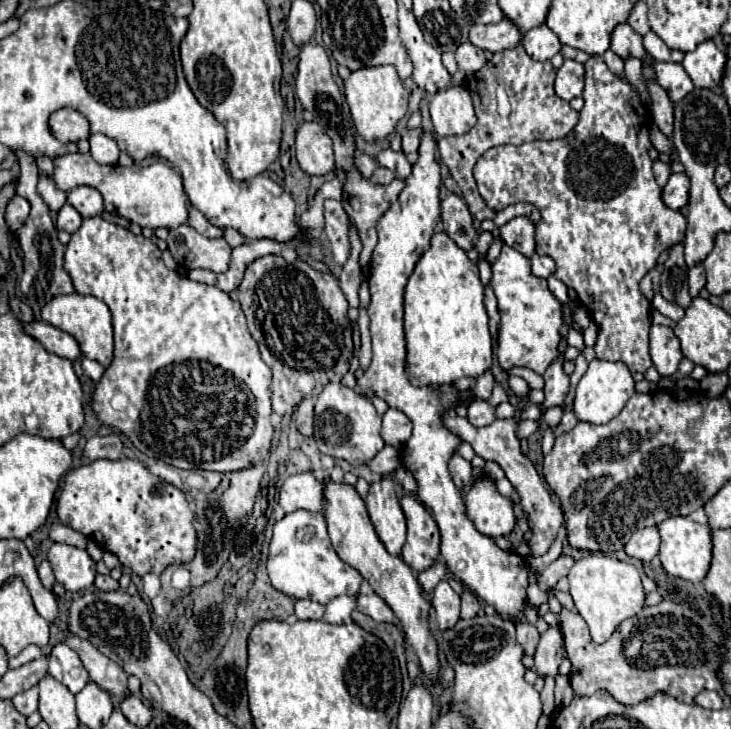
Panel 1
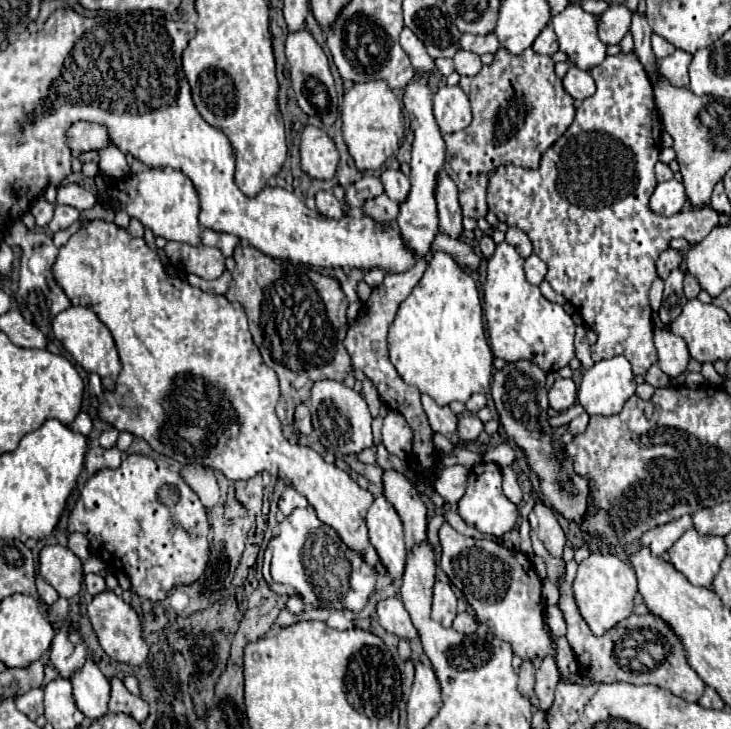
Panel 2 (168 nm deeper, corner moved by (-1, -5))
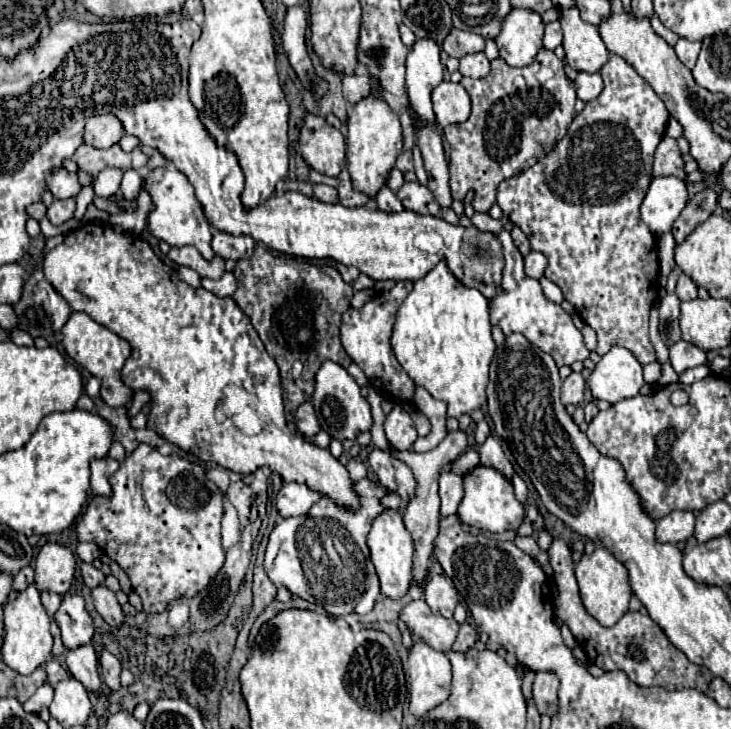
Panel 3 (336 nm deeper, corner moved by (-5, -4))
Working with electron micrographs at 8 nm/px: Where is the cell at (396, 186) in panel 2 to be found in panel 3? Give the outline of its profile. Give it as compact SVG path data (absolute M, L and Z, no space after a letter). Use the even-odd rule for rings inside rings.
M404 182L404 186L396 192L396 196L406 210L412 210L418 214L432 214L432 216L438 216L442 212L442 208L438 206L430 190L418 182Z

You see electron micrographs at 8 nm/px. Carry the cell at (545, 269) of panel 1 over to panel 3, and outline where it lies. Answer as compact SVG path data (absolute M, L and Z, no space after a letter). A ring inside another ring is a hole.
M530 252L526 258L524 258L524 264L526 264L526 274L530 276L530 278L536 278L536 280L540 280L542 276L544 276L544 270L546 270L546 266L548 266L548 260L540 254L540 252Z

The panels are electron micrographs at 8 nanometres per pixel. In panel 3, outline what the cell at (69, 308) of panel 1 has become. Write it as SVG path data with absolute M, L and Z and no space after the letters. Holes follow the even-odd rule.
M74 312L68 322L62 328L62 346L66 350L66 354L80 364L82 368L86 368L92 376L98 376L102 380L102 388L100 388L100 396L108 406L124 406L130 398L132 392L128 386L122 384L120 380L120 370L124 366L124 362L130 356L130 344L126 340L122 340L120 336L116 336L114 332L110 332L108 328L104 328L102 324L94 322L88 314L84 312Z

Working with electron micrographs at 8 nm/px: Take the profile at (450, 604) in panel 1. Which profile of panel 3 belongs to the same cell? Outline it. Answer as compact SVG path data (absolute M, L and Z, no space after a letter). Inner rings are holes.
M440 574L430 576L430 582L426 582L426 586L424 586L424 598L426 598L426 604L430 606L430 610L444 618L452 618L454 608L458 604L458 592L456 592L452 580L446 576L440 576Z

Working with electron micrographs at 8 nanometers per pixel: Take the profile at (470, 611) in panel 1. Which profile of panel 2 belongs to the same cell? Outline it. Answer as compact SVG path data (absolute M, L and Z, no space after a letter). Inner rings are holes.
M460 613L460 615L454 619L454 623L452 623L452 629L458 631L458 633L462 633L462 635L472 635L472 633L476 633L476 627L478 627L478 623L476 623L474 615L470 615L470 613Z

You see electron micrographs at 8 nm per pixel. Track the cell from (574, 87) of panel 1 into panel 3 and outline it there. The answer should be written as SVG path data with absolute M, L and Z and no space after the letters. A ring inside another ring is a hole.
M578 72L576 80L574 80L574 86L576 86L578 98L584 100L584 102L594 100L604 88L600 74L588 74L588 72Z

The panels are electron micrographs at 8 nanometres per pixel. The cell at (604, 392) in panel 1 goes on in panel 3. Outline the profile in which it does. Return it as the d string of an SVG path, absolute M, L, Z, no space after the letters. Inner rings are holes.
M614 346L608 354L604 354L588 376L592 396L610 404L636 396L642 384L642 366L632 352L622 346Z

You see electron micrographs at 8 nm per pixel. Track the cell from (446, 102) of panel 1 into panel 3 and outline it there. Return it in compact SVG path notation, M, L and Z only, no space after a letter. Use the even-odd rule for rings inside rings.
M442 82L440 86L436 86L432 92L432 104L440 128L466 122L472 110L468 92L464 90L464 86L454 82Z

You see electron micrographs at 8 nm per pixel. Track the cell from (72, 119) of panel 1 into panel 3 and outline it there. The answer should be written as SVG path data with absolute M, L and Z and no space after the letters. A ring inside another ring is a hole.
M114 114L92 116L84 126L84 142L94 148L110 148L122 138L122 124Z

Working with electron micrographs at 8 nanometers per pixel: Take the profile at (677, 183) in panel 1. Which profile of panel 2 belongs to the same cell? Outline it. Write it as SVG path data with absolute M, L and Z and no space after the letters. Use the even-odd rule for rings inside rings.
M676 179L658 183L652 197L650 197L650 209L656 215L674 215L682 209L684 203L686 203L684 185Z

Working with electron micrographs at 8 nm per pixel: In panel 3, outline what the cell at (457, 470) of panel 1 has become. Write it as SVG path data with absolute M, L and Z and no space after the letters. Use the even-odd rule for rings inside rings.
M444 472L440 476L440 500L442 500L442 508L440 508L440 516L452 516L458 510L458 504L464 496L464 486L462 486L462 476L450 472Z

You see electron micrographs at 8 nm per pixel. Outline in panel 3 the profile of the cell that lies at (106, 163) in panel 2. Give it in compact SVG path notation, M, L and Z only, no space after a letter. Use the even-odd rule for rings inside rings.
M134 168L124 170L122 182L120 182L120 190L122 190L124 200L134 200L140 192L140 186L142 186L142 176Z

